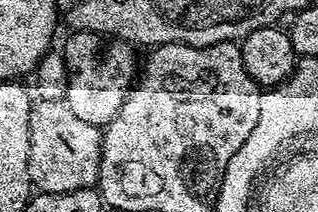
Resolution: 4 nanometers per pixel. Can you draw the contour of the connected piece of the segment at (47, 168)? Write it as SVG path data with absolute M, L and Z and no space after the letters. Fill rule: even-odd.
M37 100L31 109L31 146L29 147L29 179L34 189L63 194L93 188L101 169L102 129L83 122L64 100Z

